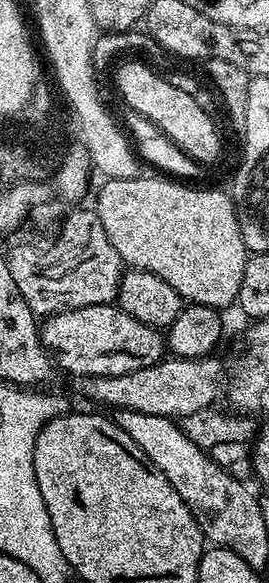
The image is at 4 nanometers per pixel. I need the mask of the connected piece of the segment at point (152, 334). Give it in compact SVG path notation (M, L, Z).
M114 303L88 305L71 311L56 311L52 315L45 316L40 323L40 338L51 360L57 366L59 363L64 370L71 371L71 376L74 377L84 375L116 377L124 373L136 373L138 369L156 365L164 358L164 352L167 350L163 332L159 328L136 321L136 317L124 313L121 307Z

